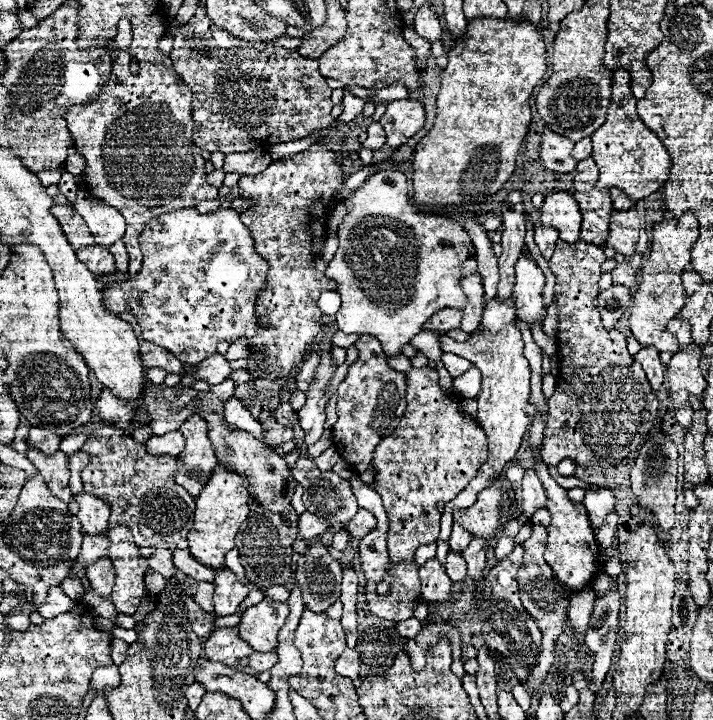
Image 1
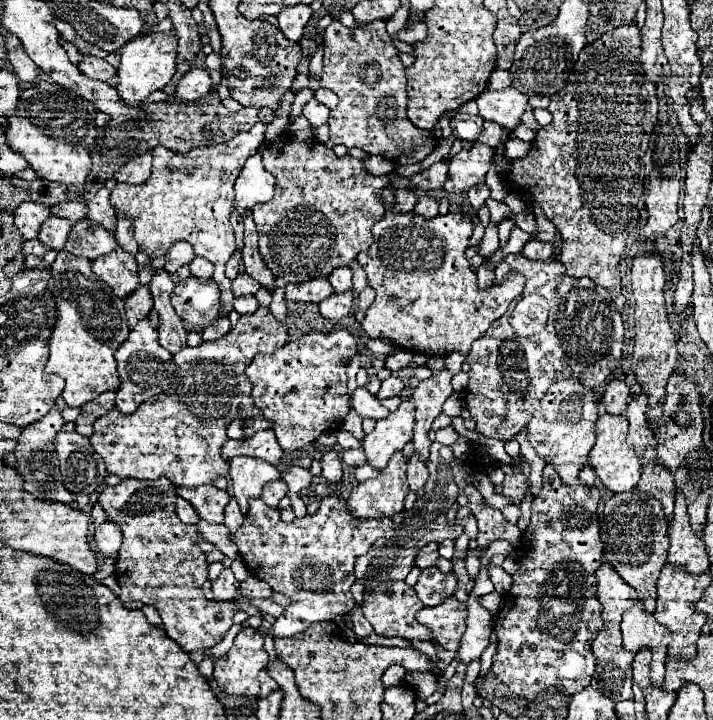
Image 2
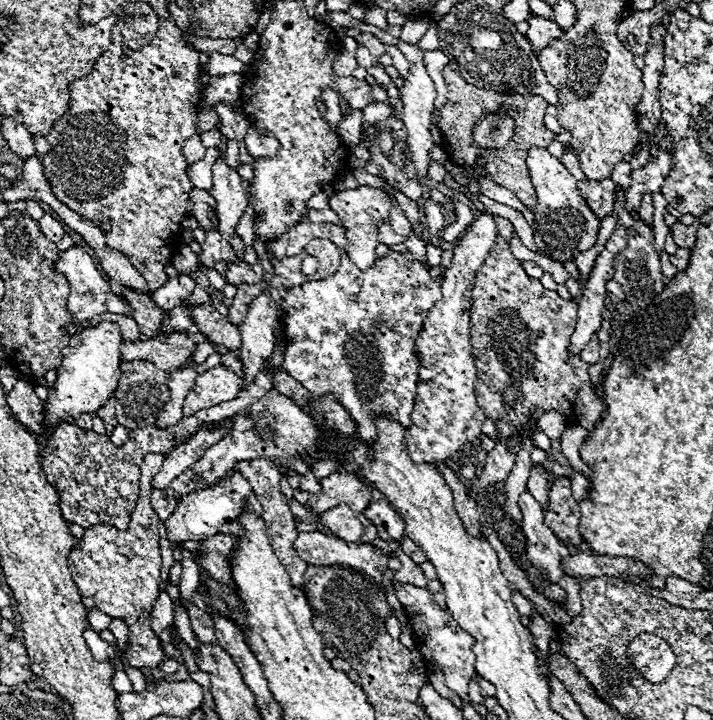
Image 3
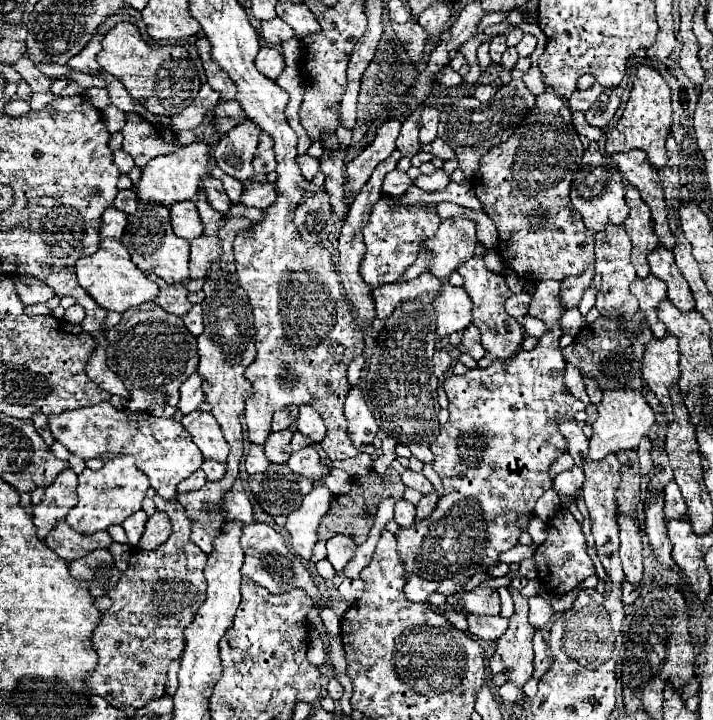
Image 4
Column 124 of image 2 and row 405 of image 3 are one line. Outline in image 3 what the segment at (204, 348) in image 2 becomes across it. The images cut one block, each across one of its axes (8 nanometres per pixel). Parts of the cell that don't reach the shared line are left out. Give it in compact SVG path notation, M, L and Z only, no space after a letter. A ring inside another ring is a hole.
M480 214L470 230L454 246L452 266L444 274L442 298L434 304L426 316L422 334L416 342L418 362L418 392L412 410L412 428L406 430L406 448L414 462L444 462L464 444L480 438L480 428L486 420L486 414L476 404L474 384L476 384L476 366L470 346L470 282L474 272L486 260L486 254L496 244L498 226L494 214Z

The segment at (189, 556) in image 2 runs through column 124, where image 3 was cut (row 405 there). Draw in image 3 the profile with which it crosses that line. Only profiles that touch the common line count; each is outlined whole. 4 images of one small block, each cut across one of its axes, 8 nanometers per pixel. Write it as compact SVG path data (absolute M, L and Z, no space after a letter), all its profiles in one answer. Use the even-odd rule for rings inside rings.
M498 236L492 254L488 254L476 272L470 308L470 338L478 370L478 406L494 420L500 436L510 442L510 450L516 454L516 464L504 482L506 500L502 502L502 510L506 510L506 518L514 520L518 526L522 526L518 500L522 492L528 490L526 484L532 472L530 452L536 446L532 440L520 444L516 430L528 424L528 420L538 422L548 410L560 412L568 424L580 424L586 430L594 430L602 414L602 404L590 382L590 364L582 362L580 354L570 352L570 336L574 334L576 320L578 304L562 300L558 292L544 290L540 280L530 278L522 270L522 262L512 256L510 246Z

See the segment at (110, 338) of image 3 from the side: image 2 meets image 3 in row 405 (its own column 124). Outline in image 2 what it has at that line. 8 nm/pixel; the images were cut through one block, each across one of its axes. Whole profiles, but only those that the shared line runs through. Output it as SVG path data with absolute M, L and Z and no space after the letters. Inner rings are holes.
M174 30L170 34L164 32L152 32L152 34L144 34L144 36L136 36L134 40L130 40L124 48L120 48L120 68L118 68L118 84L116 90L120 94L120 98L128 104L138 108L152 92L162 90L172 74L176 72L176 58L178 58L178 38L174 34Z

